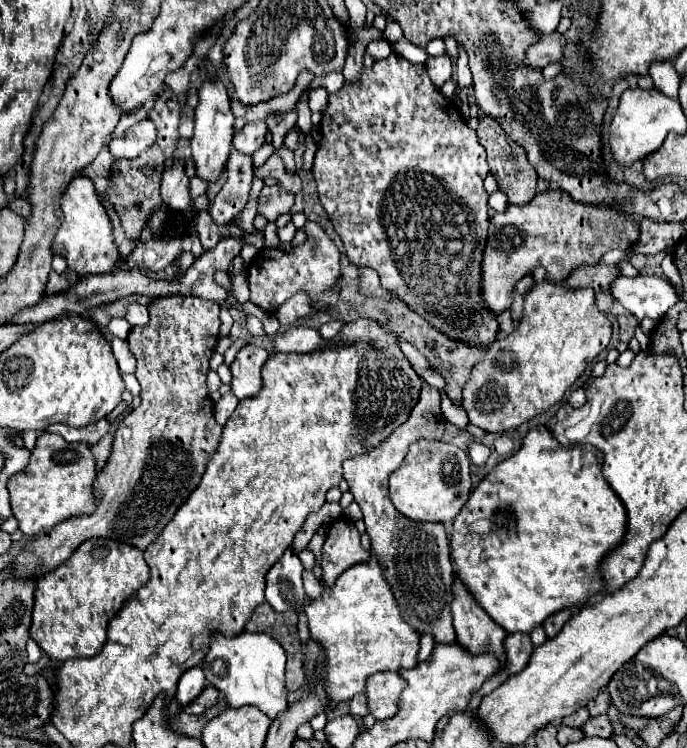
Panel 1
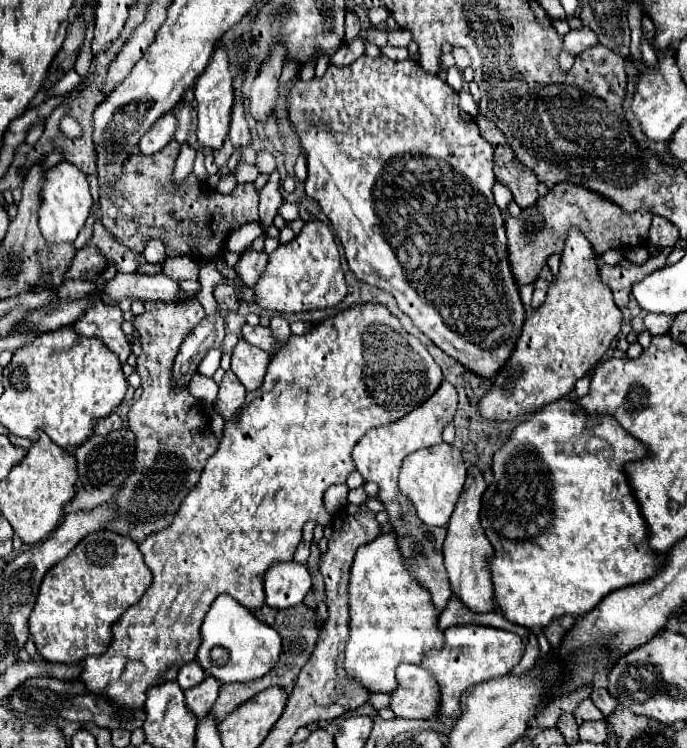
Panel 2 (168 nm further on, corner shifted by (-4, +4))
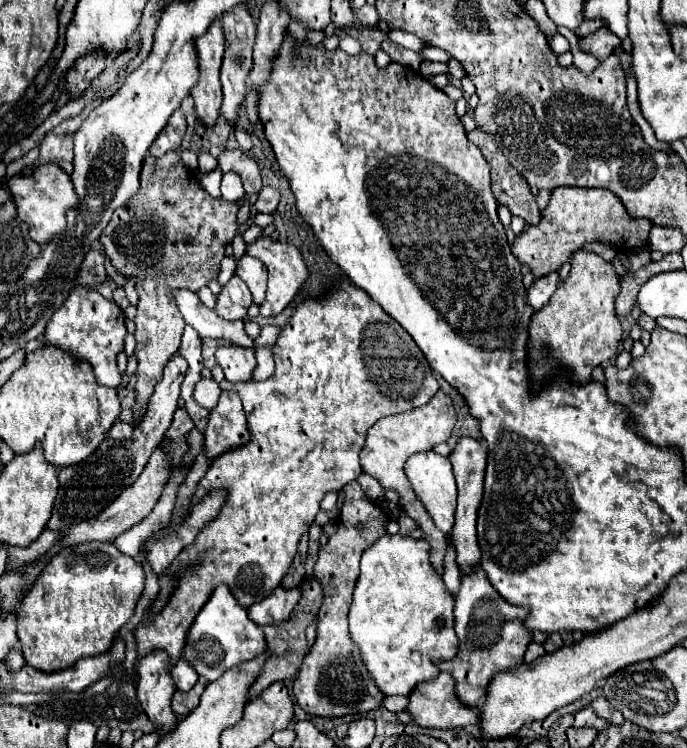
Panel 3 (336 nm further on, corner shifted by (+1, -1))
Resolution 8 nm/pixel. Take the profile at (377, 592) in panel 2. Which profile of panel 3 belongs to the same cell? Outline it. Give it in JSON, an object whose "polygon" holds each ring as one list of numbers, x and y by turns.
{"polygon":[[382,536,372,548,368,548,360,562,360,578,354,588,354,598,350,604,348,620,352,640,358,644,362,652,362,660,376,680,378,688,386,694,410,696,414,686,420,682,434,680,440,670,434,664,440,658,454,658,458,654,458,636,454,632,454,596,446,590,444,580,438,576,434,566,430,564,430,544,428,540,414,540,408,536]]}

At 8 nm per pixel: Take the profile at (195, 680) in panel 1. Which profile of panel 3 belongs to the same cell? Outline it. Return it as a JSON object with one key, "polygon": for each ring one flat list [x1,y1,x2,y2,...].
{"polygon":[[180,658,176,662,176,666,172,668,172,678,174,678,174,684,178,690,190,690,198,682,196,670,184,658]]}

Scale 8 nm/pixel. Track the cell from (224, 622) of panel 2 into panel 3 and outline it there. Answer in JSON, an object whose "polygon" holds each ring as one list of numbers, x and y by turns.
{"polygon":[[220,584,208,602,202,606,198,616,194,618,188,636,186,646,182,650,182,658,208,682,220,678,228,668,242,664,246,660,252,660,254,656,262,654,266,650,264,632,260,626,252,624,246,616,246,608,236,604,234,594,226,584]]}

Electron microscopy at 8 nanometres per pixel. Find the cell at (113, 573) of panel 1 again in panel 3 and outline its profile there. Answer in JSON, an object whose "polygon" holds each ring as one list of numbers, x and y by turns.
{"polygon":[[86,542,62,548,42,570,34,586,22,598,18,610,18,640,28,666,40,672,58,672,74,666,80,658,100,656,110,650,118,630,134,614,144,590,144,570,134,558,116,550,110,542]]}

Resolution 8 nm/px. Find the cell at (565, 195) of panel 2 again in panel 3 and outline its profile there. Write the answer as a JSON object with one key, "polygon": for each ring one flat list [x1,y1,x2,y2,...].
{"polygon":[[560,186,552,190,540,224,528,226,512,242,512,252,522,264,526,264,534,272,536,278,540,278,548,272,556,272,586,242,606,242,618,250,636,250,640,246,648,246,648,234,652,226,654,224,646,218,632,218,626,212,624,204,618,200,618,196,610,190]]}

